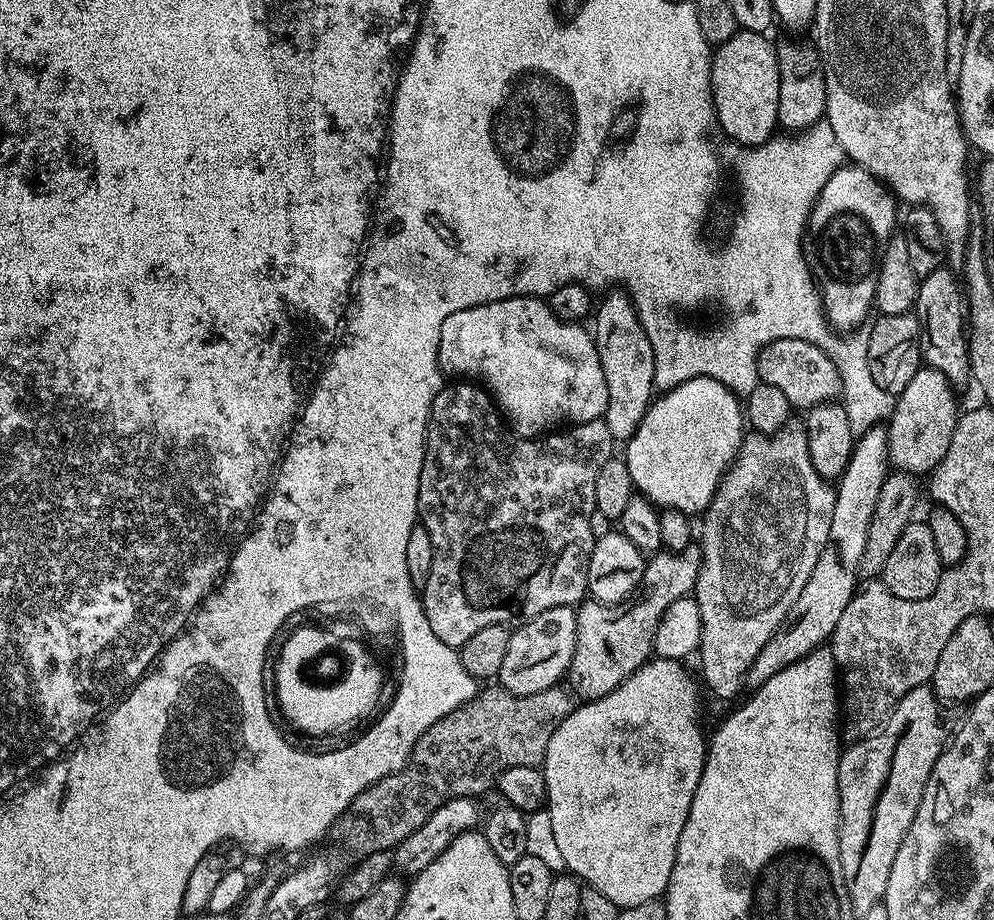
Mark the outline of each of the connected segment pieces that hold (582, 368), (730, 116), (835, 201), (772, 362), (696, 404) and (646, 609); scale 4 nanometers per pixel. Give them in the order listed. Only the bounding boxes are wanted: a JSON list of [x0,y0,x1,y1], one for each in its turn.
[[438,296,608,438],[711,30,780,146],[804,162,898,333],[758,338,842,410],[626,376,746,518],[566,543,699,701]]

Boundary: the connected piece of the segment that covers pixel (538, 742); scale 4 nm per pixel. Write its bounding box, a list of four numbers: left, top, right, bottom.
[334,686,574,857]

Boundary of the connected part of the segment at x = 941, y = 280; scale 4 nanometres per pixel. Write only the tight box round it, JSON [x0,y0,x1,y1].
[914,267,972,389]

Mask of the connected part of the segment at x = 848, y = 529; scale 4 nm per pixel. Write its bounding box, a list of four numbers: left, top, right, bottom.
[746,426,890,689]

